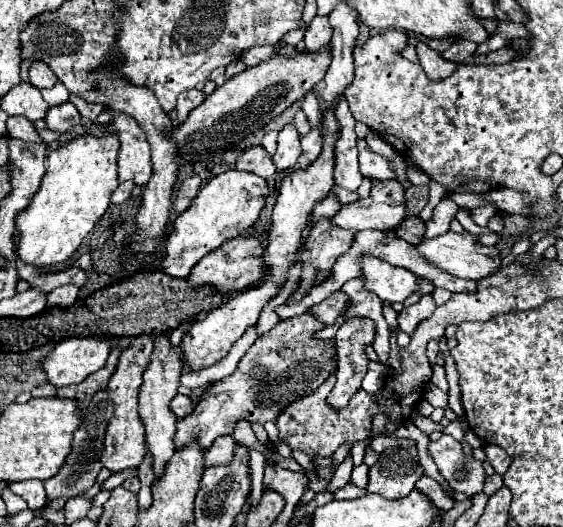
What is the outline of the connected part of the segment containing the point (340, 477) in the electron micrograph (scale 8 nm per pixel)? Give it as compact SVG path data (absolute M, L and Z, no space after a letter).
M348 454L348 458L336 468L336 472L334 472L334 480L330 482L330 486L328 486L328 492L334 492L334 490L338 490L338 488L342 488L342 486L346 486L348 482L350 482L350 472L352 472L352 456Z

